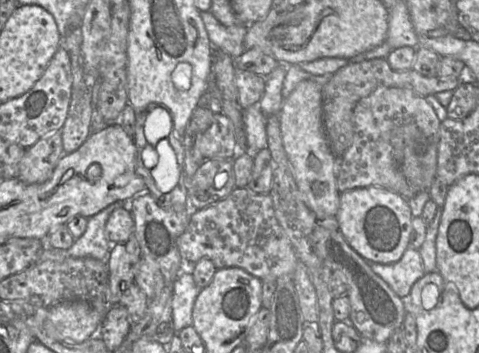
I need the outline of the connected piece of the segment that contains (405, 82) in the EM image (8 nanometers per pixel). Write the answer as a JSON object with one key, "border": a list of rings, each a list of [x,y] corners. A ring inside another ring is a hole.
{"border":[[[385,58],[352,63],[338,69],[321,89],[323,125],[332,154],[334,157],[338,157],[348,149],[353,138],[354,107],[361,99],[369,96],[376,88],[381,86],[408,88],[426,97],[447,90],[454,91],[461,81],[458,78],[426,77],[413,69],[394,71]]]}

